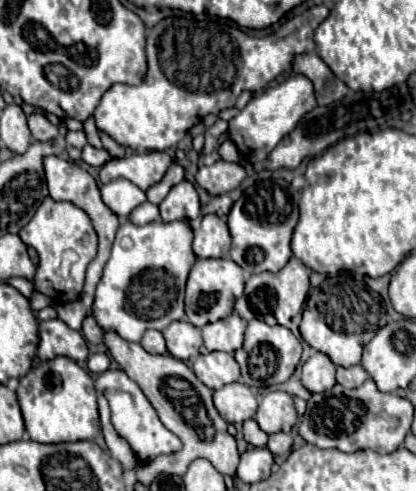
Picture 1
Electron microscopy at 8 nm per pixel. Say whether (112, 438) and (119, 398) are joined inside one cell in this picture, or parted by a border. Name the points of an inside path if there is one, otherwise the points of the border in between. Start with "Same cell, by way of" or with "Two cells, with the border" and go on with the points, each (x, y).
Two cells, with the border (97, 393), (102, 393), (106, 396), (115, 431), (118, 431), (118, 434), (128, 441), (136, 455), (137, 461)

